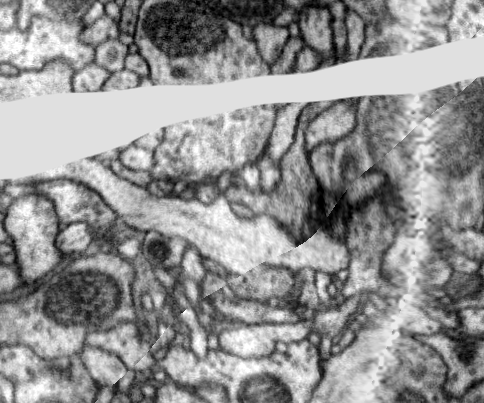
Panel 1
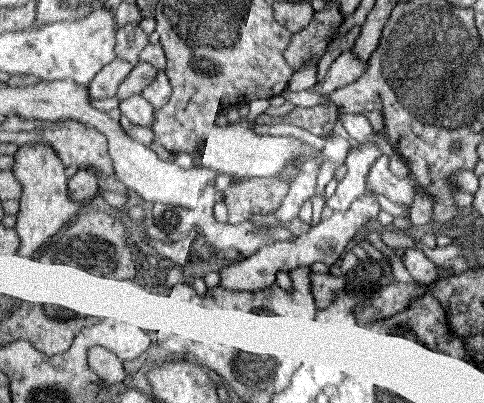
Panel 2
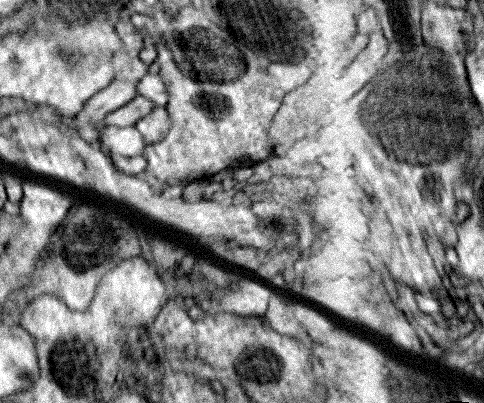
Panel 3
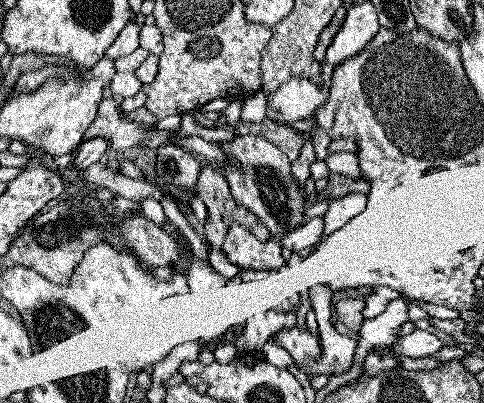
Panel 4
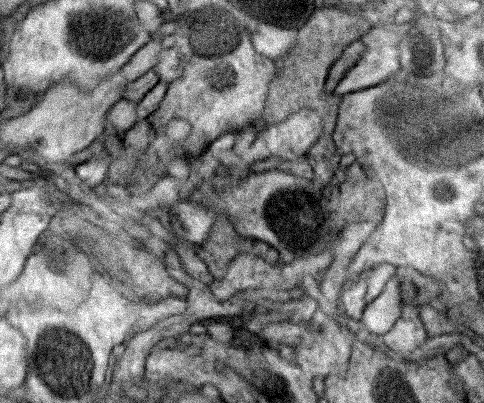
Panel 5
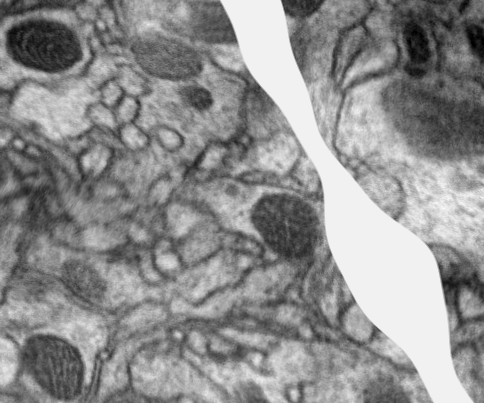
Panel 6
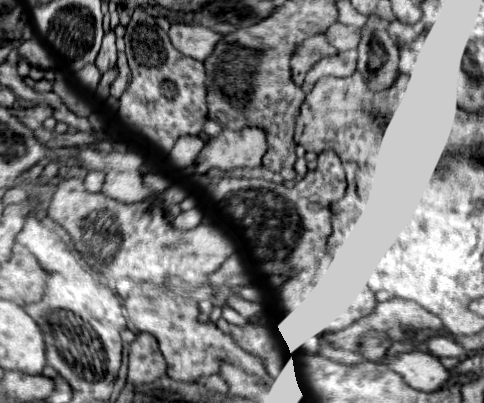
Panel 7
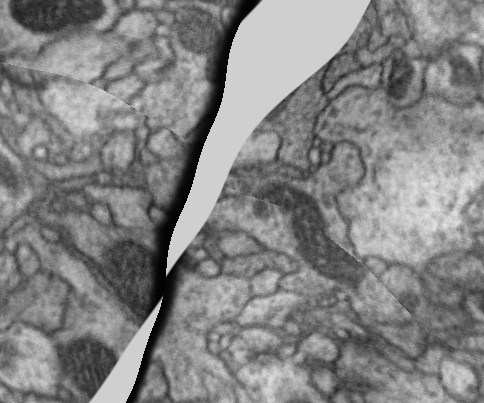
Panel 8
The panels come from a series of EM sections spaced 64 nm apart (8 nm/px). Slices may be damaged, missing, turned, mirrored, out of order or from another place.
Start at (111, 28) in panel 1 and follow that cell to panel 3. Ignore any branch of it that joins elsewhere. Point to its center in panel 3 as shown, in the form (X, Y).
(130, 37)

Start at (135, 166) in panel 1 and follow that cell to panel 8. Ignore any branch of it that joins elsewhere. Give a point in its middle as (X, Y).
(121, 122)

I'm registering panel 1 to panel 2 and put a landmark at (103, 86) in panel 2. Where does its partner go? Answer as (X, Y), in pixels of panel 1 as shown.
(86, 81)

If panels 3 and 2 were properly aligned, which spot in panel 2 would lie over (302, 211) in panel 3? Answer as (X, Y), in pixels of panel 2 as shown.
(319, 148)

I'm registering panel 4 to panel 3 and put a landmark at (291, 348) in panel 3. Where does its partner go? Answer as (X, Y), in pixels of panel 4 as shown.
(286, 377)

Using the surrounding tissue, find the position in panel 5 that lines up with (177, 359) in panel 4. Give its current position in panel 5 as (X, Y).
(160, 328)

